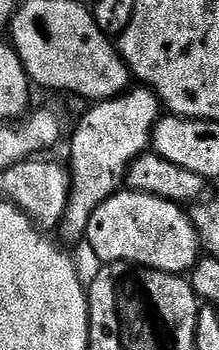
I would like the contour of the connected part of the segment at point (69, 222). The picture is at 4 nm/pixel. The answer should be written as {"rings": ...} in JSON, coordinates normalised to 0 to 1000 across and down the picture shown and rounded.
{"rings":[[[662,243],[598,246],[525,283],[470,283],[416,306],[416,317],[379,323],[320,397],[320,560],[274,651],[279,680],[306,697],[388,686],[420,609],[498,557],[539,554],[594,466],[689,429],[703,363],[749,317],[721,269]]]}

